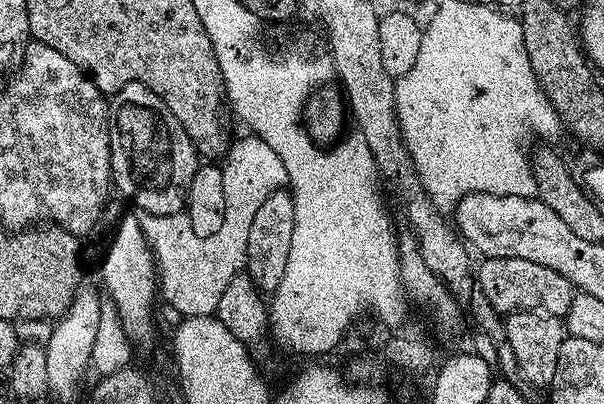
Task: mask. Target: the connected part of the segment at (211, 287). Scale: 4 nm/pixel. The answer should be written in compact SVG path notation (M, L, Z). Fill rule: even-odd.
M246 133L244 137L234 137L230 141L229 150L219 166L226 200L221 234L217 232L217 238L209 236L209 242L201 242L197 250L189 250L189 254L185 254L185 266L181 266L185 274L177 274L177 266L173 266L173 262L169 262L165 271L159 274L160 297L186 318L216 315L219 299L227 284L231 284L233 277L245 270L247 235L251 232L251 223L255 221L255 212L259 212L263 200L267 200L271 192L282 189L289 180L283 160L279 160L279 152L275 152L267 140L251 133Z

